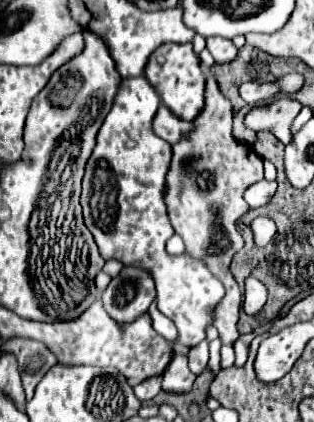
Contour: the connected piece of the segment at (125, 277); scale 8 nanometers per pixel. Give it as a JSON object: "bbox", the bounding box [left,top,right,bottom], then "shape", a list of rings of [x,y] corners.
{"bbox":[101,265,155,323],"shape":[[[125,265],[101,295],[105,311],[119,323],[131,323],[147,313],[155,299],[155,281],[147,269]]]}

